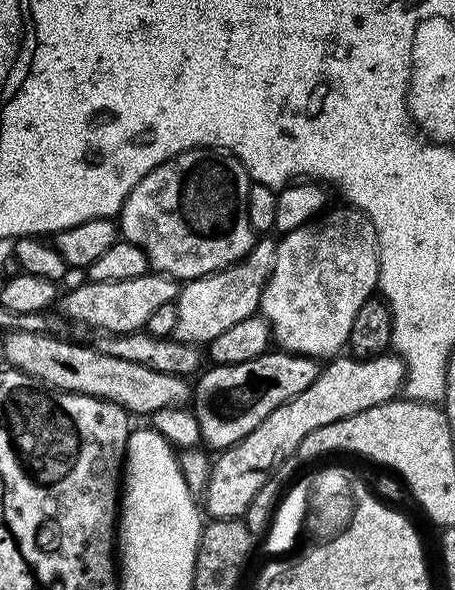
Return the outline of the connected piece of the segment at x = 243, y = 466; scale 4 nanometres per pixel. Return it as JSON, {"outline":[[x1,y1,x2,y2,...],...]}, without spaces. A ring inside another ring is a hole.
{"outline":[[386,353,374,359,334,357,328,360,322,366,319,377,315,377,315,381,311,381,299,397,279,405,279,409,274,409,267,418,259,421,259,425,251,429,243,441,234,447,226,447,213,459,211,477,203,496,204,510,209,510,213,519,241,519,255,493,263,489,274,469,284,459,296,456,307,433,320,429,322,425,331,425,331,421,355,417,355,413,363,413,363,409,398,398,405,385,405,373,405,363,396,353]]}

